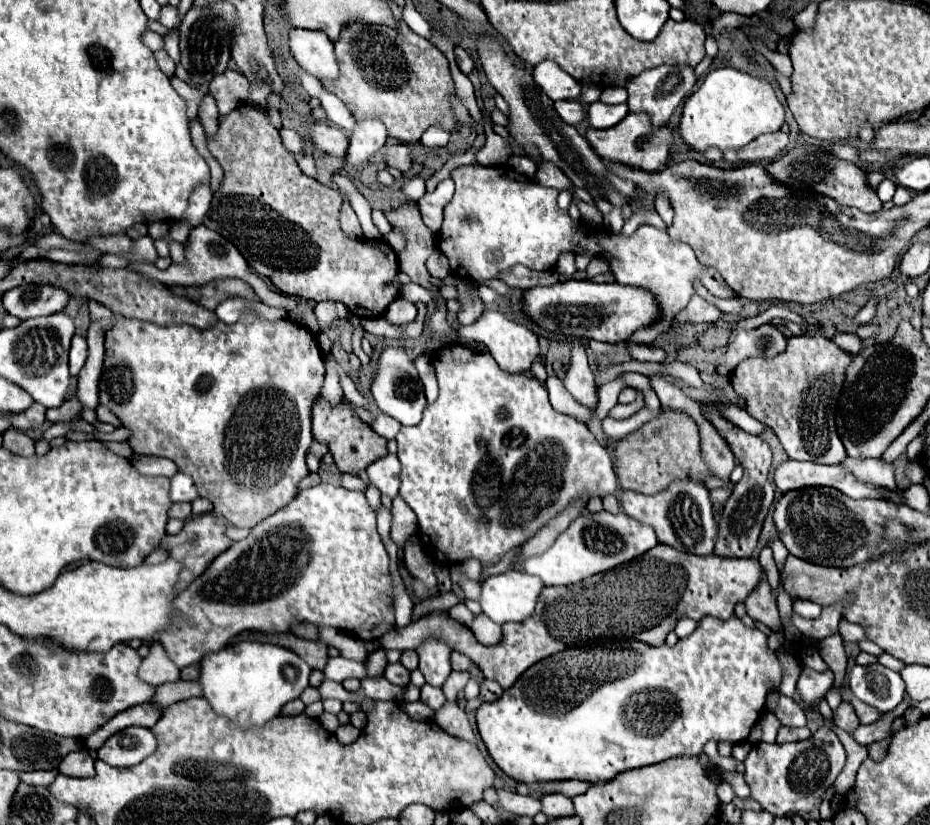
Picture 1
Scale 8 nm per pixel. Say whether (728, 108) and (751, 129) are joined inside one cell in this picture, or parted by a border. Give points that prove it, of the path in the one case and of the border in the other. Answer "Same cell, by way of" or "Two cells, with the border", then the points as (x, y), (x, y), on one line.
Same cell, by way of (740, 121)

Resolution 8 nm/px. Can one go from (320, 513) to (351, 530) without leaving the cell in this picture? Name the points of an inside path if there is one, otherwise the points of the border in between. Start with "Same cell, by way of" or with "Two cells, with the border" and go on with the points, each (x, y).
Same cell, by way of (344, 533)

